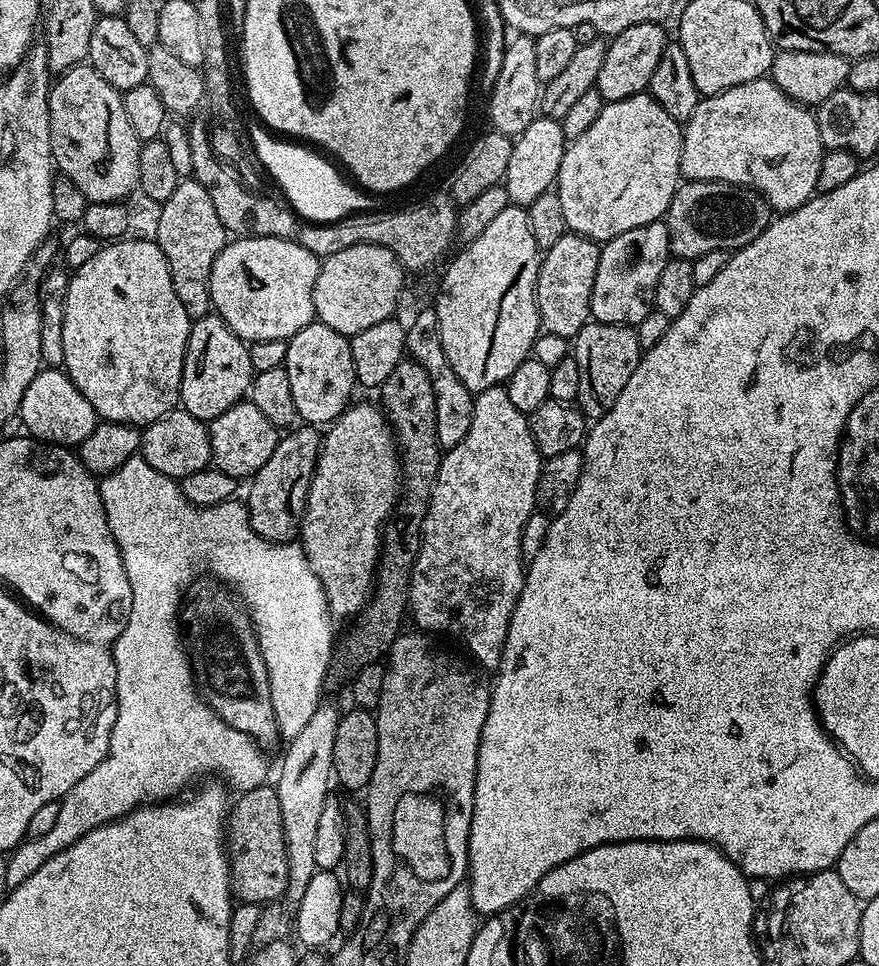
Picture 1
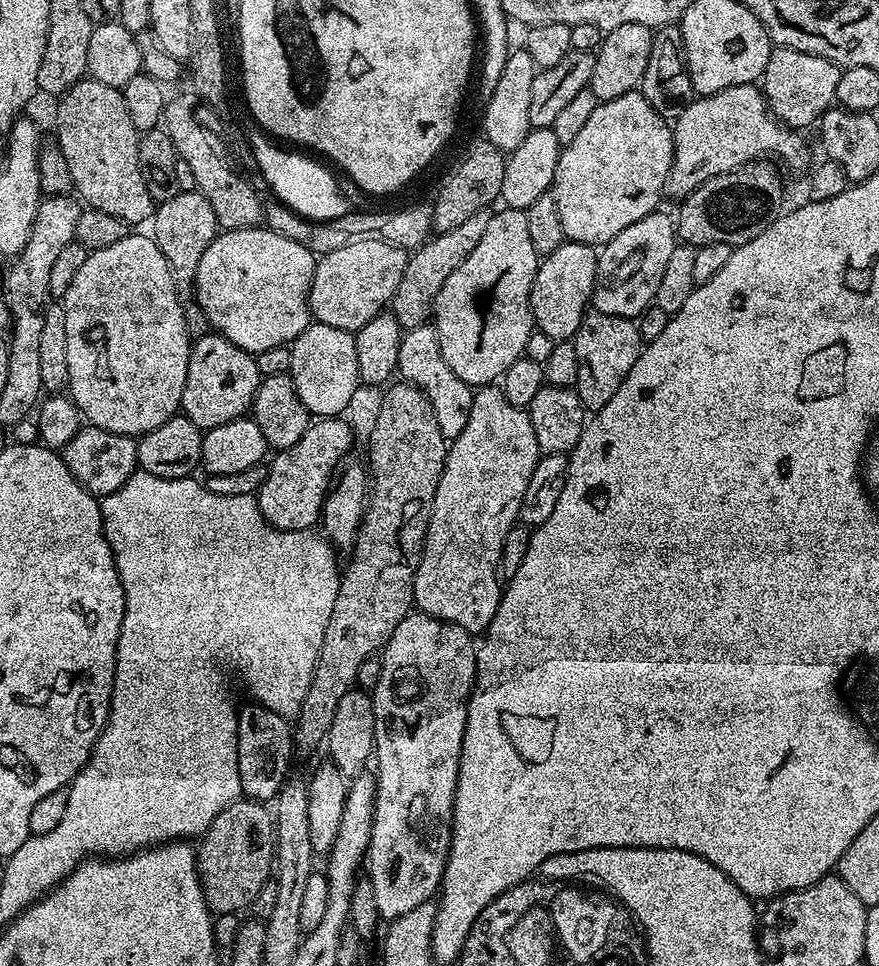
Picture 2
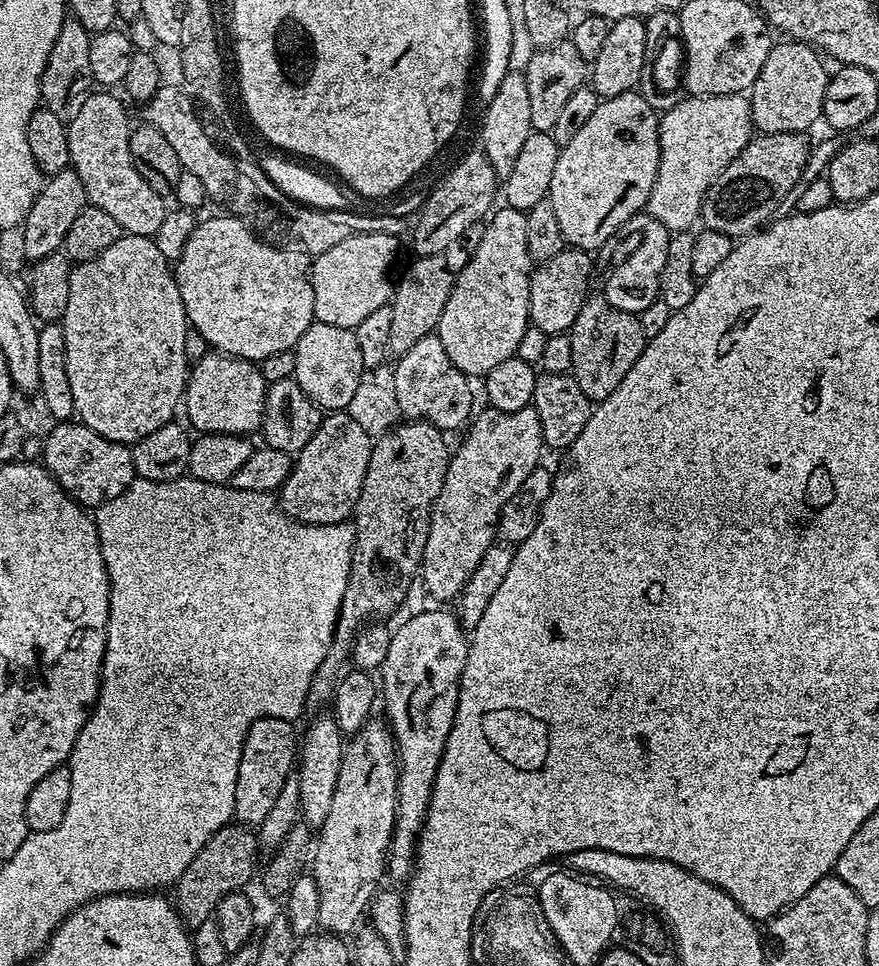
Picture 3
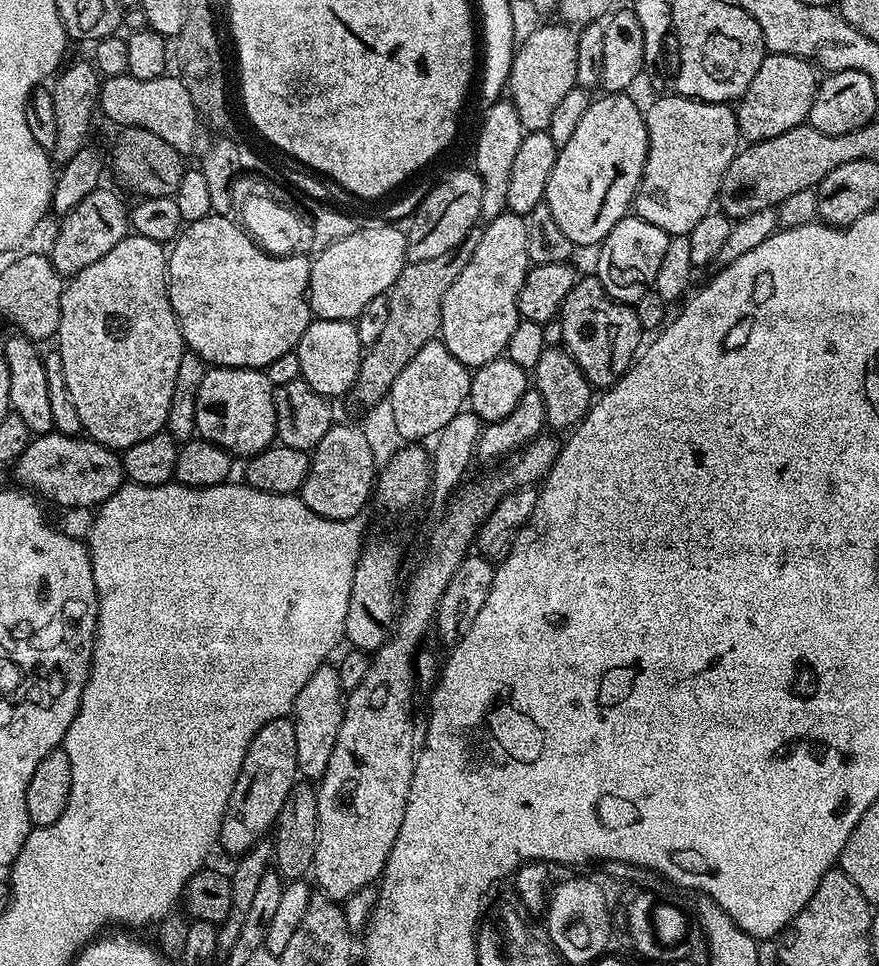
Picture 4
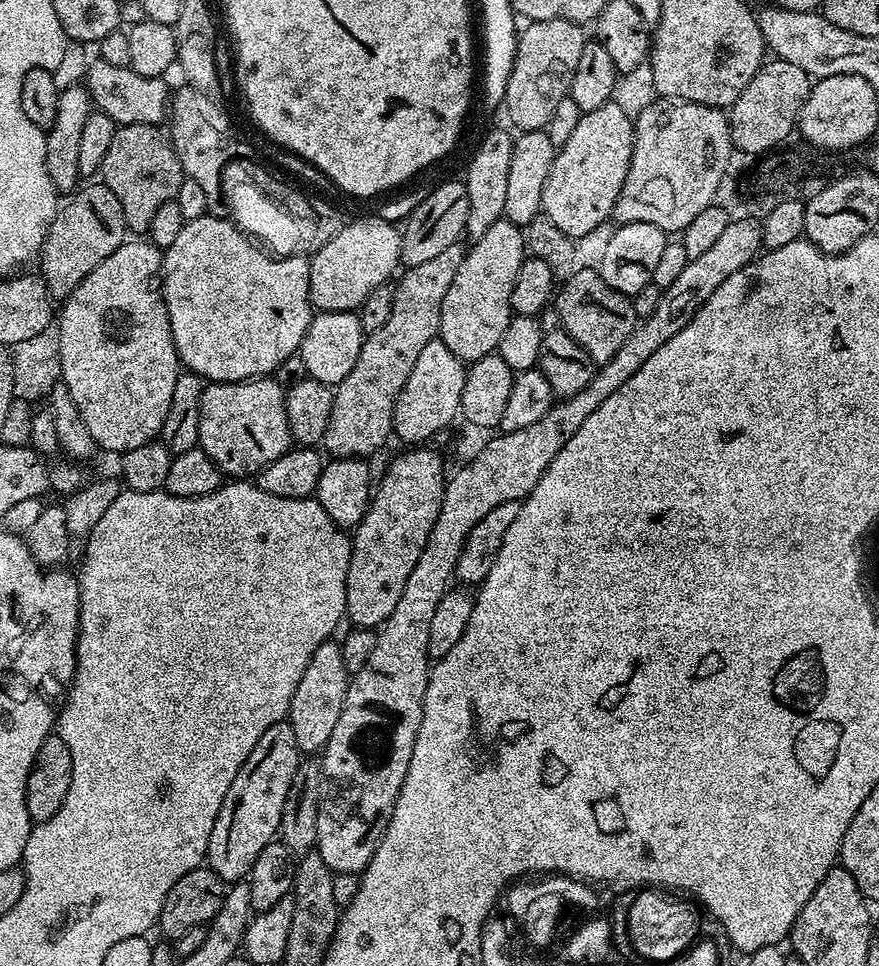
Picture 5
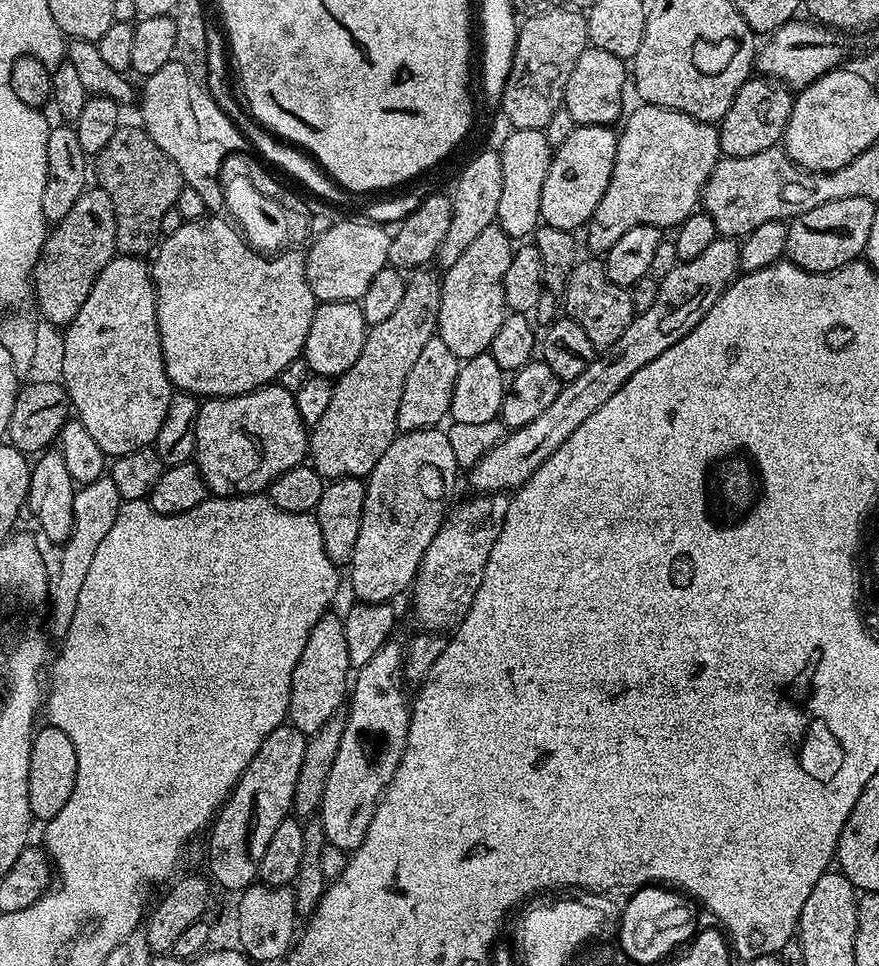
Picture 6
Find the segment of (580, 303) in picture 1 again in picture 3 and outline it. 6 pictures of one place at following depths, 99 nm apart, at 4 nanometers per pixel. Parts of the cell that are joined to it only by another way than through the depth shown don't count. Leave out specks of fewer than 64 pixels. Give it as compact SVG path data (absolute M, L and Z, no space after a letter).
M565 246L549 260L541 260L532 269L530 276L530 298L528 318L531 327L542 330L547 336L559 336L572 331L578 310L588 300L588 283L594 280L594 260L581 248Z

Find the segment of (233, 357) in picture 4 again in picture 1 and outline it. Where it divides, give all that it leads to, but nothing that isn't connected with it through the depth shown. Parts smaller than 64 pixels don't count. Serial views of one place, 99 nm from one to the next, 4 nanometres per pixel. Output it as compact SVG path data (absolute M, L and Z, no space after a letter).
M242 236L239 238L229 239L224 245L222 251L218 254L218 258L214 258L214 266L210 270L210 298L212 299L212 308L215 315L220 316L226 322L226 326L230 326L230 330L234 330L234 334L238 334L241 340L251 342L254 340L269 340L270 338L278 338L279 340L289 341L292 336L298 334L308 324L314 320L316 311L314 310L314 302L312 295L314 294L314 282L318 278L318 270L320 269L321 257L315 256L310 250L306 250L306 246L302 246L299 239L293 238L283 240L282 238L258 238L257 236Z

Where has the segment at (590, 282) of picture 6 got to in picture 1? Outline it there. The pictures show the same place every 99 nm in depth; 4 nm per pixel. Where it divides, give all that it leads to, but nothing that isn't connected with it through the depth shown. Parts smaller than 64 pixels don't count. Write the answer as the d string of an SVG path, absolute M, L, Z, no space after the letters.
M589 322L574 337L574 355L578 362L578 375L582 378L578 385L575 403L589 421L595 422L618 402L622 386L630 382L630 374L638 366L642 349L636 337L635 327L626 324L597 324Z

